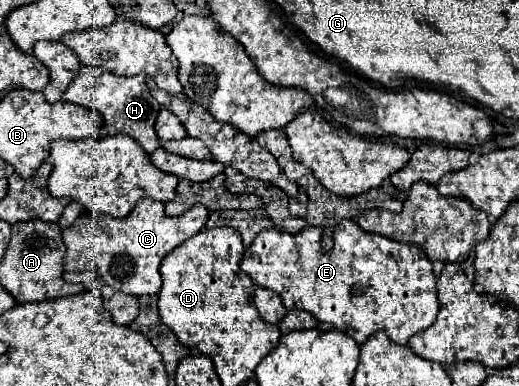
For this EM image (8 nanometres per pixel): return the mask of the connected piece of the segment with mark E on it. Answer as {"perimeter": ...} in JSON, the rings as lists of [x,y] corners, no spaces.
{"perimeter":[[[341,220],[335,226],[335,244],[331,250],[321,248],[321,228],[307,226],[297,234],[283,232],[279,228],[263,230],[257,234],[255,242],[247,248],[245,258],[241,262],[241,270],[261,288],[273,290],[283,298],[287,310],[305,310],[313,314],[319,322],[333,324],[347,336],[351,336],[357,344],[363,344],[371,334],[383,330],[393,342],[399,346],[407,344],[407,340],[429,328],[439,310],[437,288],[433,262],[419,250],[419,246],[409,246],[403,242],[395,242],[381,234],[363,232],[355,220]]]}

